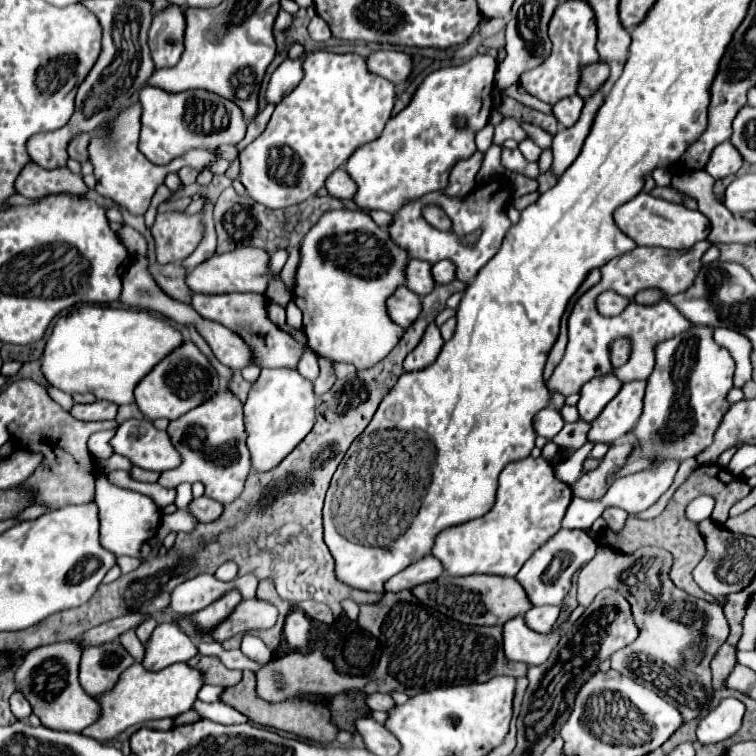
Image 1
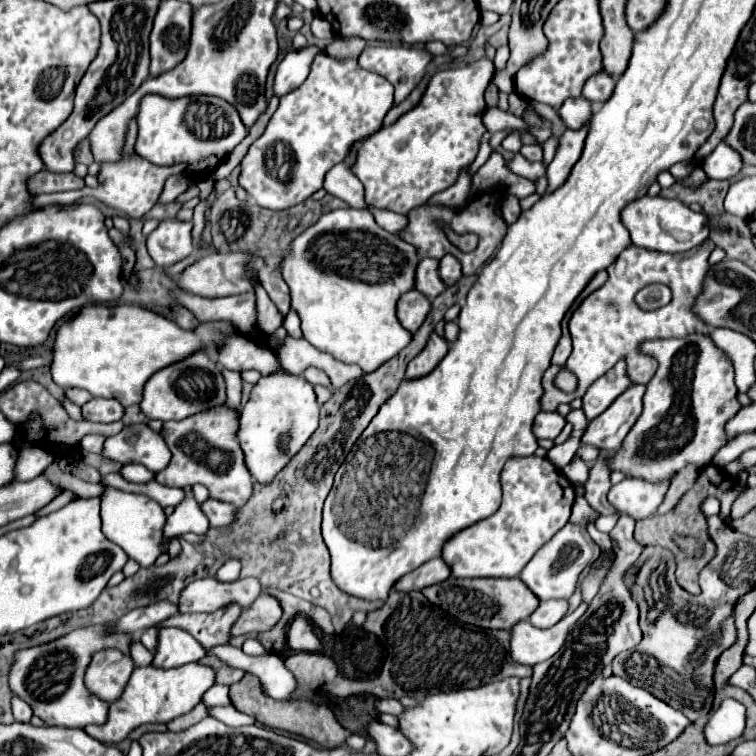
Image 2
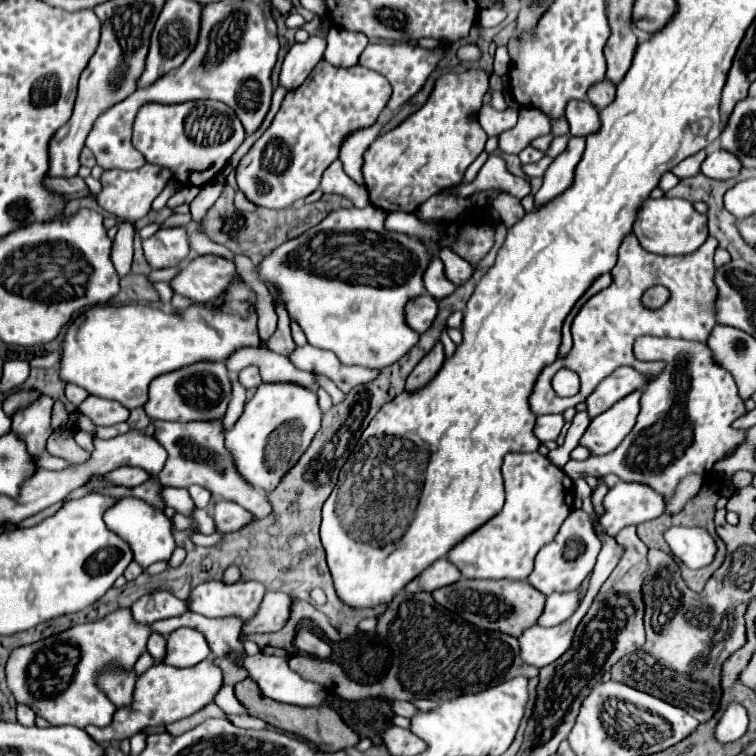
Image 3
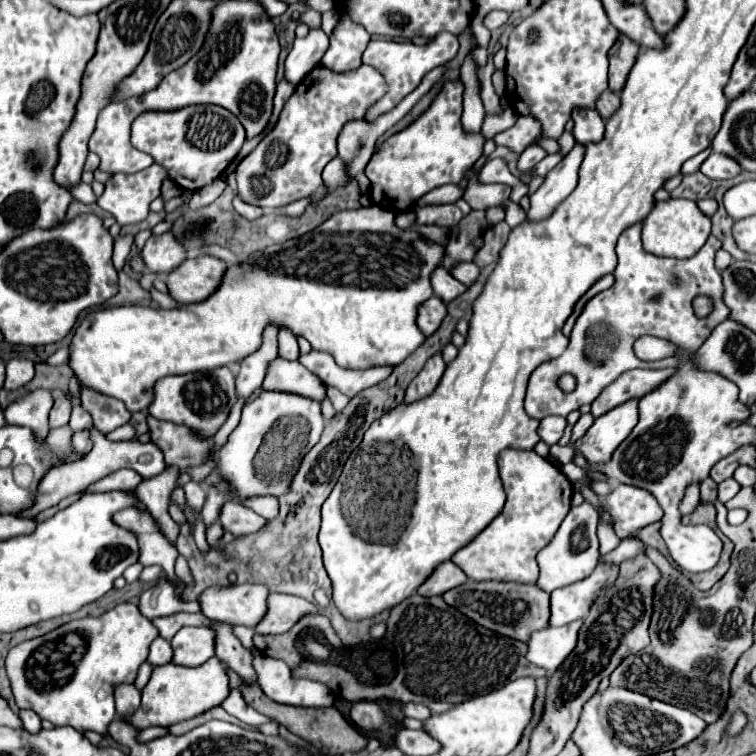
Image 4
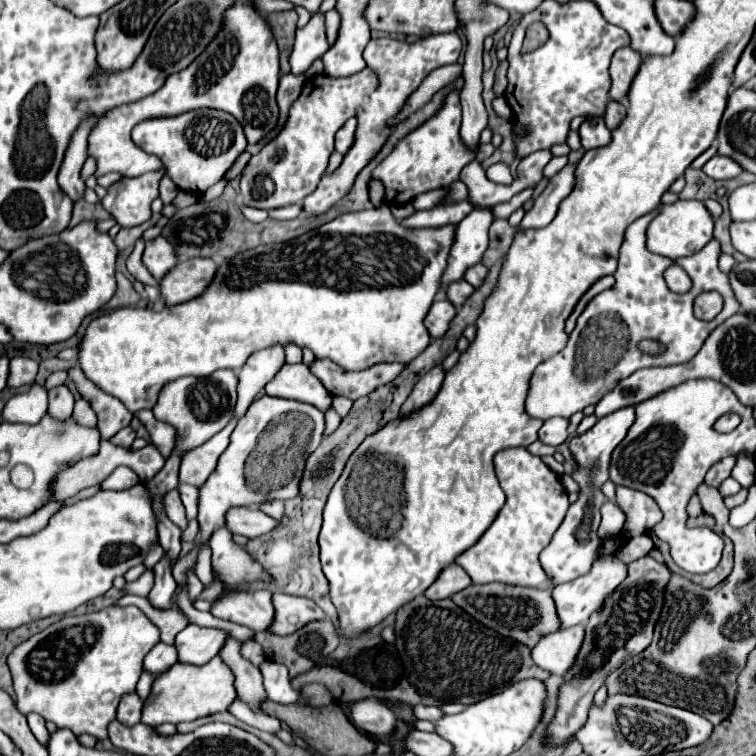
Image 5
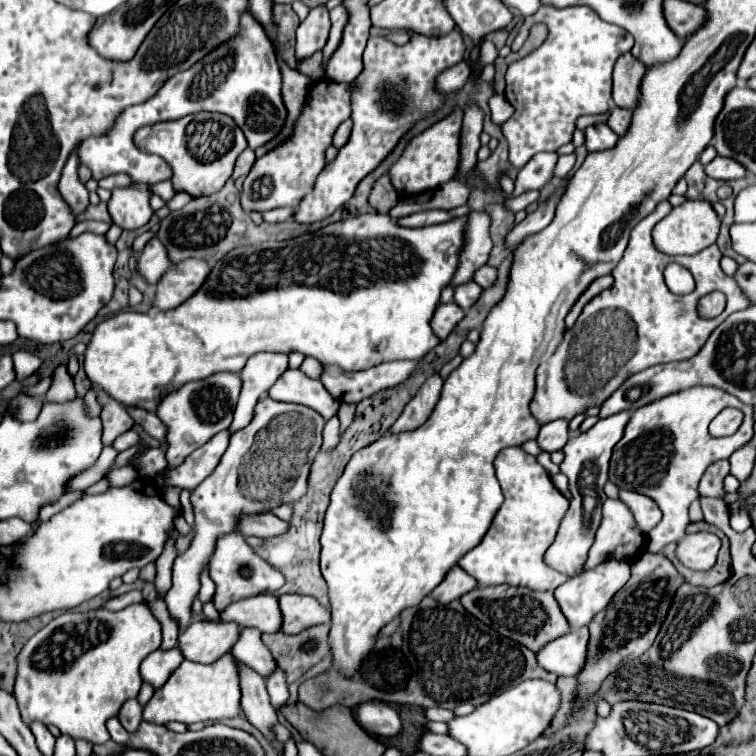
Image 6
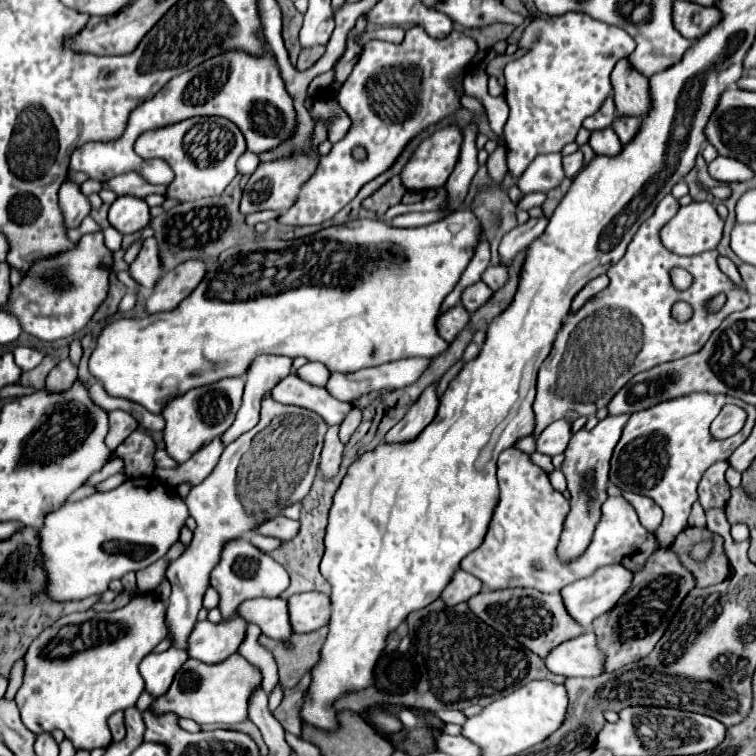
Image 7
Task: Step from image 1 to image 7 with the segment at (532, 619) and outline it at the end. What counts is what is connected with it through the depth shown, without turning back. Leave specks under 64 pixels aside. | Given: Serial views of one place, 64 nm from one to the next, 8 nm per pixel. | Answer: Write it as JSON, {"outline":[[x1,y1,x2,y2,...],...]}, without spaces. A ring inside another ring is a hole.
{"outline":[[614,564,600,568,590,578,582,578,576,584,562,588,560,594,568,614,584,628,590,628,592,620,620,602,626,588,632,586,632,576,630,570]]}

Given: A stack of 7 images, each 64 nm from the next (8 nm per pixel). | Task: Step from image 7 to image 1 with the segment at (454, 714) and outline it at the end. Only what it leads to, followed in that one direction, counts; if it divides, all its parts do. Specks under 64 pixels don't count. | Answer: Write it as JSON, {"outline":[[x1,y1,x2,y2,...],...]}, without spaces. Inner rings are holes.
{"outline":[[370,694,366,698,366,704,370,706,370,710,382,710,382,712,390,712,396,706,392,696,388,694]]}

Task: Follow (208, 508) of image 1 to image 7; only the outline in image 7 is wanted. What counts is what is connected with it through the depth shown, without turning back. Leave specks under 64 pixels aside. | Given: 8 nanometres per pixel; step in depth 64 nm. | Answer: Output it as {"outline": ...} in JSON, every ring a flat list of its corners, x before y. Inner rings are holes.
{"outline":[[276,516,276,518,268,520,266,524,258,526,260,534,272,536,272,538,280,538,280,540,292,540,292,536,296,536,298,530,300,530,300,522,290,520,286,516]]}

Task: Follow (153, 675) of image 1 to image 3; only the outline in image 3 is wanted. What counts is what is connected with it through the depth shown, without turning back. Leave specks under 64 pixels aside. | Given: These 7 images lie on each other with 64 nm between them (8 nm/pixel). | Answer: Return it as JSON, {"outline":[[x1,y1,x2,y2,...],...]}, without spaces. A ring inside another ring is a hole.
{"outline":[[210,658,196,664,196,666,192,666,192,668,172,668,164,662,154,664,150,670,146,670,144,676,140,676,136,680,132,706,118,708,110,726,106,726,106,728,88,726,86,732,94,742,108,742,108,740,132,738,136,732,140,732,148,726,172,724,176,720,192,716,194,712,198,712,204,706,212,704,216,694,220,692,222,684,224,684,222,670]]}

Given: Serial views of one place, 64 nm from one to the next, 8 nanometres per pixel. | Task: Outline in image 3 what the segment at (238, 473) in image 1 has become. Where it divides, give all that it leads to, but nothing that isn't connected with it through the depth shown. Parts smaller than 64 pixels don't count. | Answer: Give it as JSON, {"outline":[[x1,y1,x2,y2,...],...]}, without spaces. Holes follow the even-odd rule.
{"outline":[[154,420,154,438,164,446,168,452,168,460,158,474,160,482,166,486,178,486,178,488,188,488,192,484,204,486,206,490,212,492,212,496,232,500,240,504,242,508,250,510,254,516,264,518,268,512,272,512,272,504,268,504,268,498,262,490,248,486,238,472,234,470,230,454,224,450,224,430,220,422,162,422],[184,432,184,436,182,436],[184,442,184,444,182,444]]}

